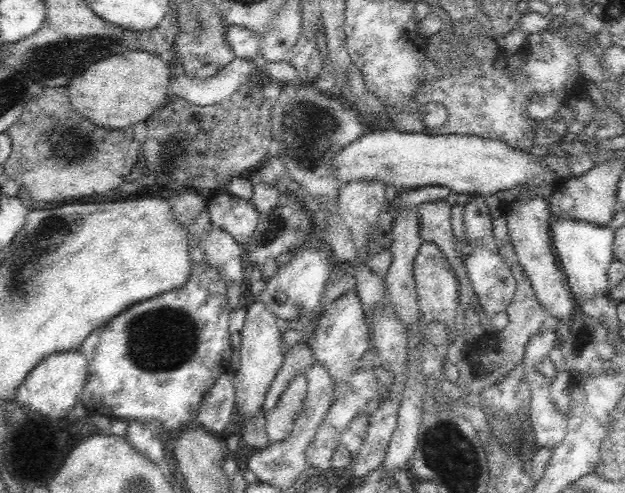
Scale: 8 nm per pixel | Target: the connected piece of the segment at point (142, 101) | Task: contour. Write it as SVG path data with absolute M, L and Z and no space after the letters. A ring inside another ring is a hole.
M140 50L116 54L92 64L84 74L72 78L67 86L70 104L94 124L104 128L128 128L155 116L157 110L169 101L167 92L171 75L168 64L156 54Z

